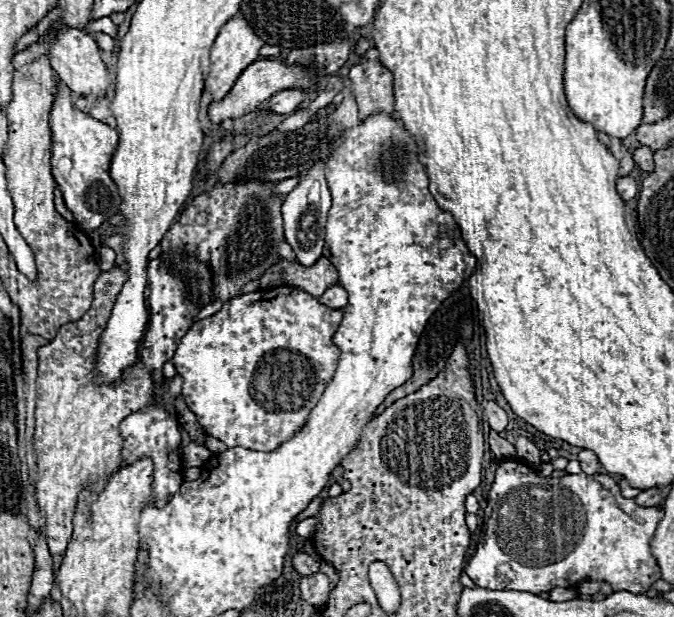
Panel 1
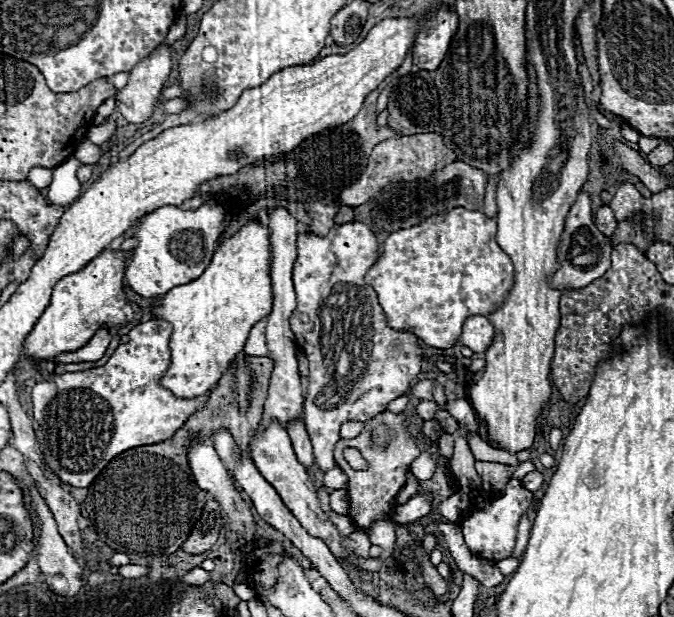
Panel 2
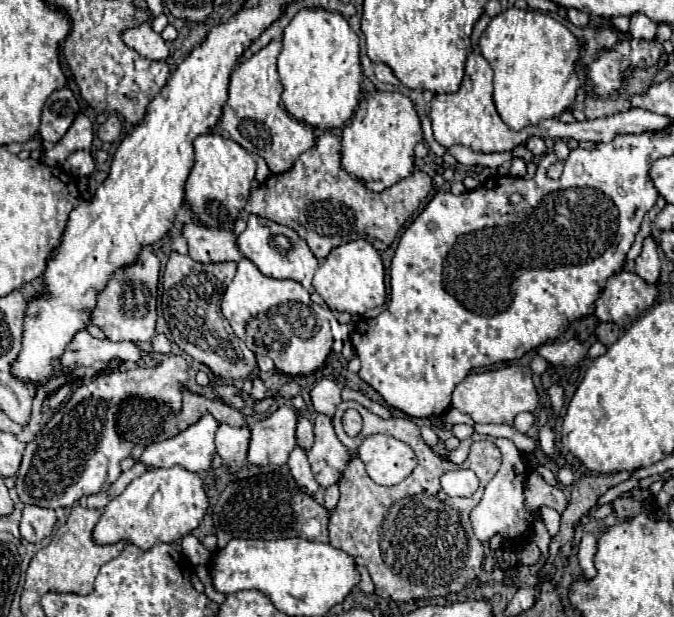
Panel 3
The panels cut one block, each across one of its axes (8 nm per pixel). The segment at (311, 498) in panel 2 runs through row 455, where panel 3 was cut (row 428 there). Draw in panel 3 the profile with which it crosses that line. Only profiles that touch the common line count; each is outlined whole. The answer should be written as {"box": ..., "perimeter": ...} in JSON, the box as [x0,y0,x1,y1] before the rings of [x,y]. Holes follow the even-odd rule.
{"box":[246,406,298,466],"perimeter":[[[280,406],[274,414],[256,422],[252,426],[246,462],[254,466],[286,464],[288,454],[296,446],[296,418],[298,414],[290,406]]]}

